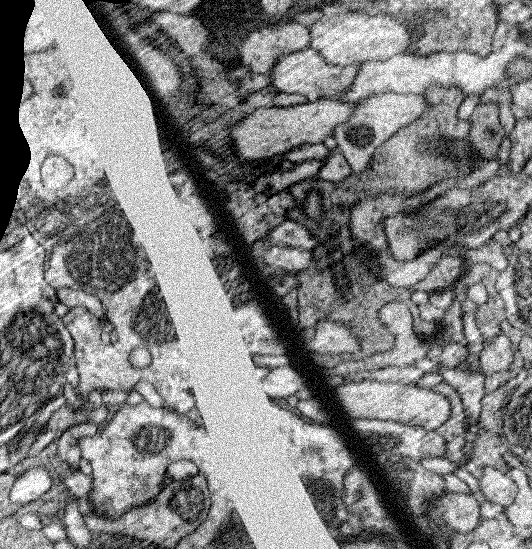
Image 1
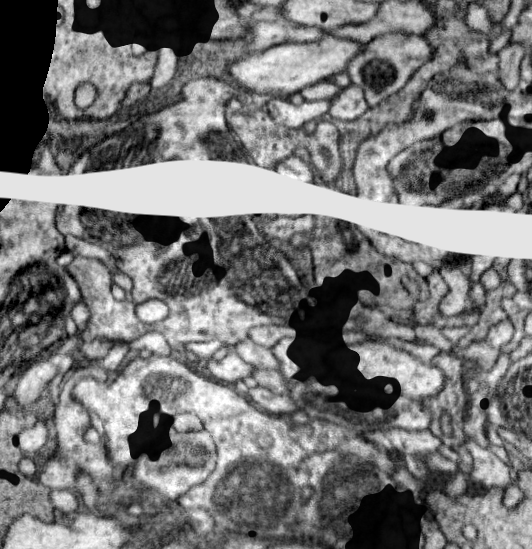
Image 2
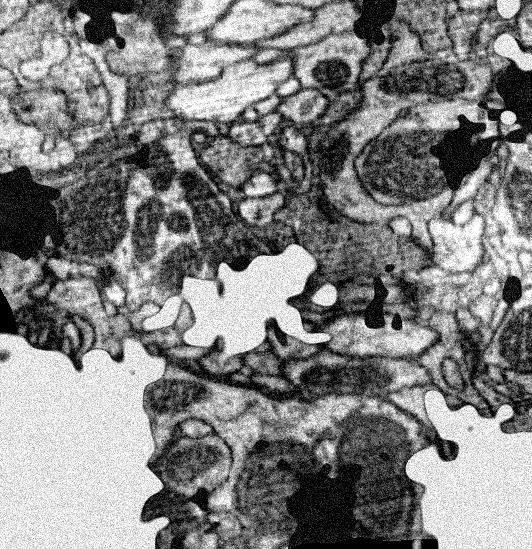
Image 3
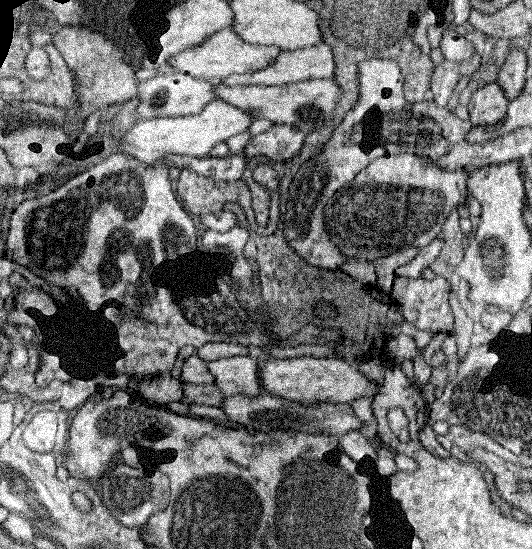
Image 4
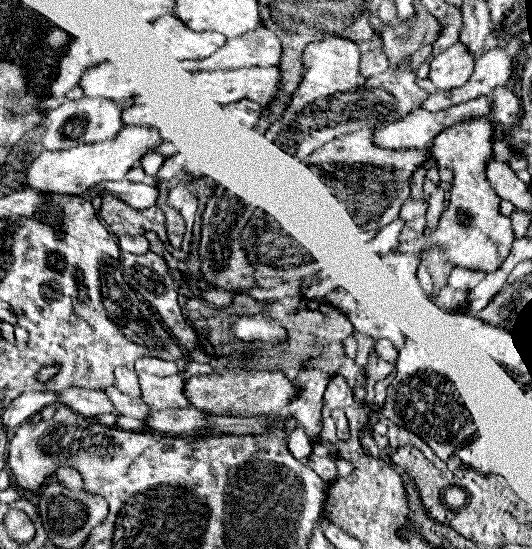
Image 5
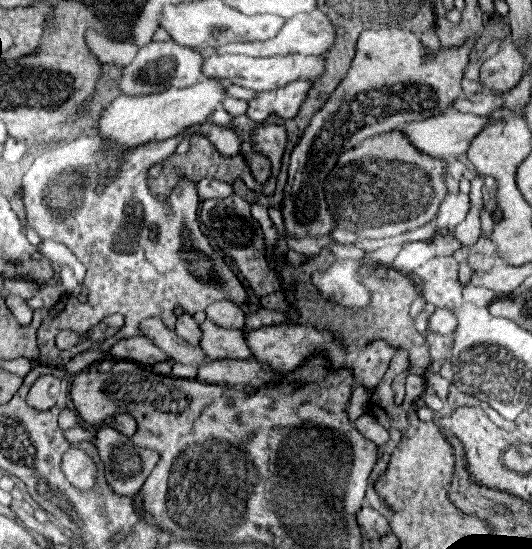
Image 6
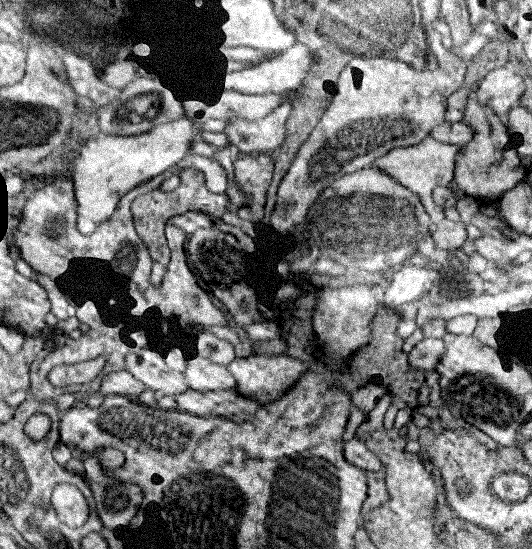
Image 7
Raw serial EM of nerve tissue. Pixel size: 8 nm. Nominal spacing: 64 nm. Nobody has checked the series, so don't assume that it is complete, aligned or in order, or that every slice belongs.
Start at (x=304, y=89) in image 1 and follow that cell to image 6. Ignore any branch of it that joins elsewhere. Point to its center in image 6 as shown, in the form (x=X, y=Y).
(x=208, y=23)

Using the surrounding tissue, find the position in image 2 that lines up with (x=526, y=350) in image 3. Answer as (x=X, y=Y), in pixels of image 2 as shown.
(x=519, y=409)

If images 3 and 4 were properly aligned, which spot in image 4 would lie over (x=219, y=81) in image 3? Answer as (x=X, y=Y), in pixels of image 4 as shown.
(x=198, y=114)

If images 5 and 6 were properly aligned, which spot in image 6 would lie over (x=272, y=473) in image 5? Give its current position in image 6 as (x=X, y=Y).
(x=327, y=438)

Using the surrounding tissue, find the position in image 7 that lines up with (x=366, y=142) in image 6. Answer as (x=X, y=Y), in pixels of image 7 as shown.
(x=356, y=172)

